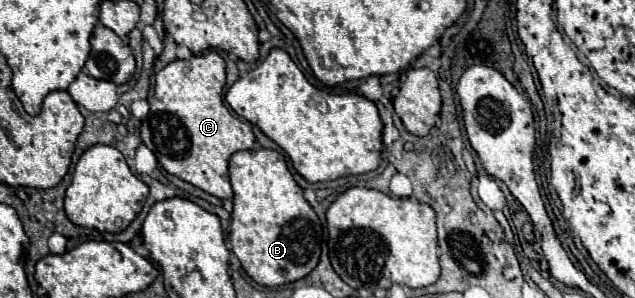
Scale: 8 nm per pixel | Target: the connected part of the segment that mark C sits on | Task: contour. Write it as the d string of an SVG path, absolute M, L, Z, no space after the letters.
M215 51L195 55L189 61L175 59L165 65L155 79L155 95L149 99L149 113L141 121L141 139L153 151L163 169L203 191L215 195L219 199L233 199L233 189L227 175L229 157L235 151L251 149L255 145L255 137L251 125L237 119L223 103L223 87L225 87L225 61Z

